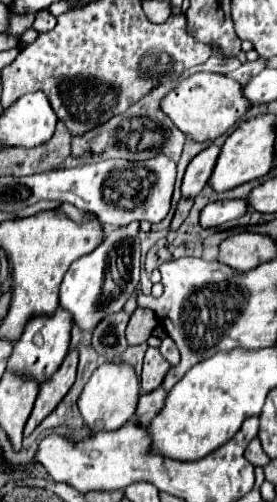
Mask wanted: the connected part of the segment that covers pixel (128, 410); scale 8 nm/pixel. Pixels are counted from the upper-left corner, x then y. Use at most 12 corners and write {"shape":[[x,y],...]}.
{"shape":[[108,361],[78,399],[92,433],[114,431],[134,415],[134,367]]}

